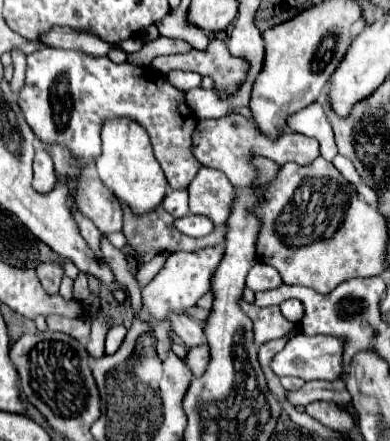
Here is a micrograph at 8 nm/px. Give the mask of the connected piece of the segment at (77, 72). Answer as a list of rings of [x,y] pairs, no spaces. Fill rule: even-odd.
[[[41,47],[27,55],[27,75],[25,85],[19,91],[19,107],[41,141],[67,143],[83,167],[91,167],[99,157],[101,123],[109,117],[127,115],[147,129],[155,157],[173,189],[187,189],[199,171],[199,163],[195,163],[195,157],[191,155],[191,135],[197,119],[185,103],[185,93],[171,87],[165,75],[159,75],[149,67],[131,63],[117,65],[109,57]]]

